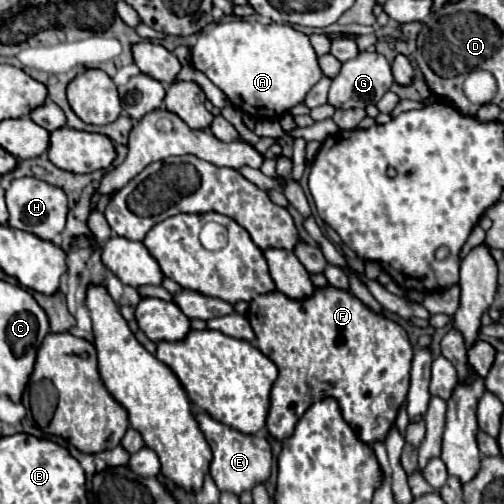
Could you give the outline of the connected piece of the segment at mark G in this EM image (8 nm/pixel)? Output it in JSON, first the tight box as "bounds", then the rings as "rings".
{"bounds":[328,52,394,108],"rings":[[[360,52],[356,58],[342,64],[340,74],[332,80],[328,102],[336,108],[356,108],[356,106],[364,108],[368,104],[376,104],[392,84],[394,84],[394,76],[392,76],[390,62],[378,52],[374,54]]]}

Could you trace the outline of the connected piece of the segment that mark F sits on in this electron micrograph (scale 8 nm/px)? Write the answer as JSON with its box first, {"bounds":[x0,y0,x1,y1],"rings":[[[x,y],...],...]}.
{"bounds":[246,284,412,444],"rings":[[[330,284],[324,288],[316,288],[310,296],[302,300],[292,300],[278,290],[270,294],[260,294],[250,302],[246,316],[256,334],[258,350],[268,356],[278,368],[278,378],[272,386],[270,412],[266,420],[266,428],[274,438],[288,438],[306,408],[324,396],[334,396],[338,400],[344,420],[366,444],[386,438],[386,434],[394,426],[398,408],[406,400],[410,386],[412,344],[400,324],[388,320],[378,312],[372,312],[352,292],[334,288]]]}

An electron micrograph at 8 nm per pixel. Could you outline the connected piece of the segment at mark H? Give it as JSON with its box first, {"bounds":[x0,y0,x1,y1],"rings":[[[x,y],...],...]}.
{"bounds":[6,176,68,240],"rings":[[[32,176],[12,180],[12,186],[6,190],[6,204],[10,212],[8,224],[12,228],[36,234],[42,240],[52,240],[56,234],[60,234],[68,214],[68,200],[64,190]]]}

